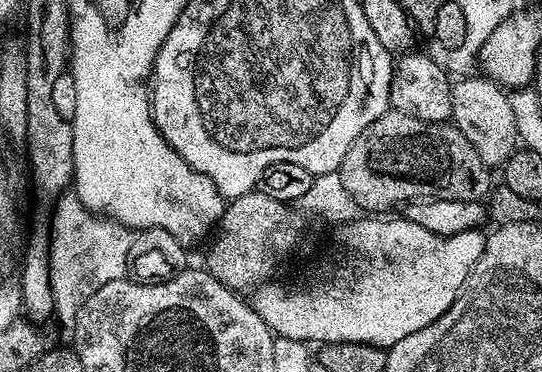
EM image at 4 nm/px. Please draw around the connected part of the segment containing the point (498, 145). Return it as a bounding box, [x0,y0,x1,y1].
[452,76,520,168]

